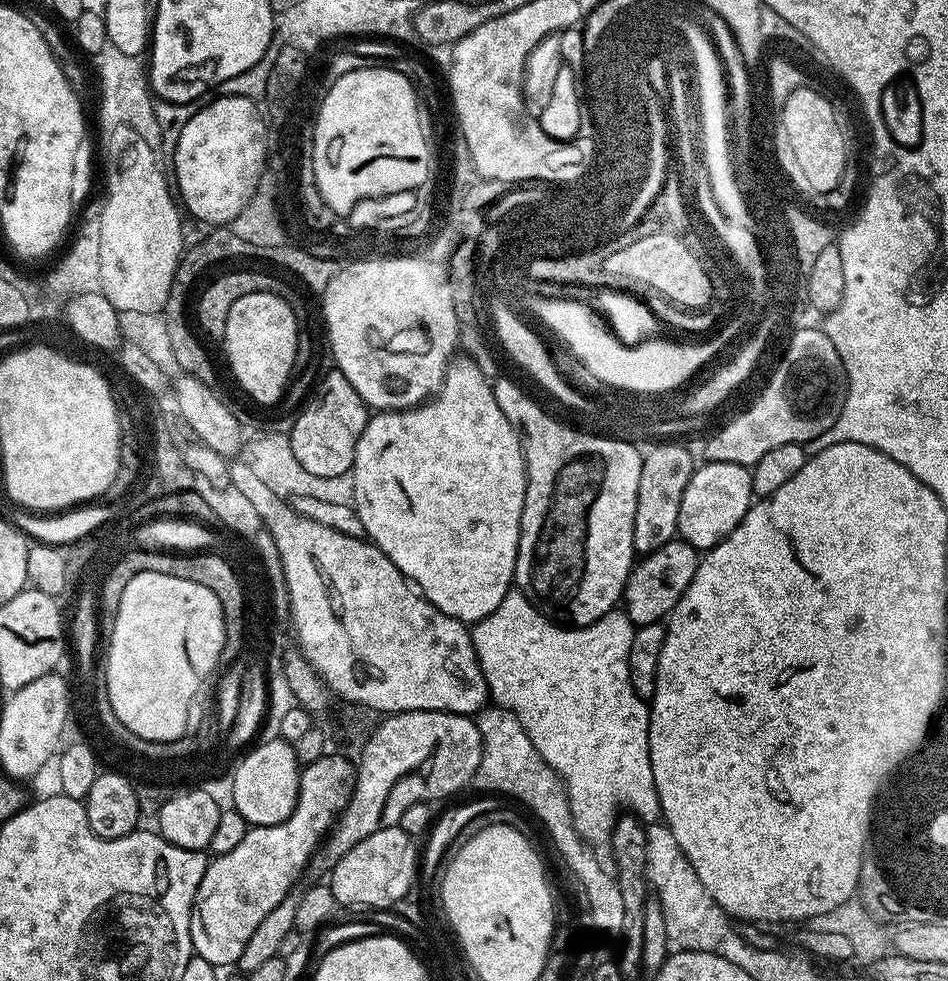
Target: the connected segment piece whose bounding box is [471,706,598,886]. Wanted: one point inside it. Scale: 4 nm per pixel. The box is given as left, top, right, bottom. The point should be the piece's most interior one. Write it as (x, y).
(510, 765)

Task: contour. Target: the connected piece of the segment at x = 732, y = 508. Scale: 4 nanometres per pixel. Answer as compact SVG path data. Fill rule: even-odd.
M734 462L701 463L693 471L690 482L686 482L686 494L682 494L682 506L678 506L679 539L697 550L713 548L722 542L742 522L748 507L754 503L752 495L752 474L743 464Z

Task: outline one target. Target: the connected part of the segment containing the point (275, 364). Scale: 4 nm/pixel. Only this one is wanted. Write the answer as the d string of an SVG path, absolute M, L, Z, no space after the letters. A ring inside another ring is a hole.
M255 292L254 294L246 294L246 298L238 298L238 302L234 302L234 307L230 310L230 314L226 317L226 334L222 341L224 352L228 355L228 364L232 367L232 376L238 383L244 387L244 392L252 400L257 400L260 404L276 404L284 396L284 387L288 384L288 375L292 372L292 367L296 364L296 347L300 344L300 328L291 303L283 296L276 296L273 292Z

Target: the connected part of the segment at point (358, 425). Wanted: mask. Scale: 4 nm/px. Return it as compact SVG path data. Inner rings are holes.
M338 370L325 372L322 379L316 388L316 397L296 416L290 433L294 458L310 474L318 474L318 478L348 476L356 457L358 438L362 438L362 430L368 425L370 409L358 390L350 386L346 374Z

